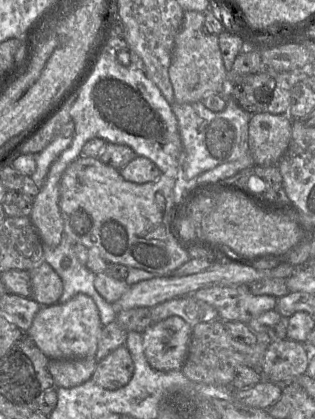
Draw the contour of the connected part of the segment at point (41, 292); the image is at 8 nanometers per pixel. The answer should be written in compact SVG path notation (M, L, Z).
M43 261L29 270L31 280L31 298L41 306L58 303L63 294L63 282L52 266Z

